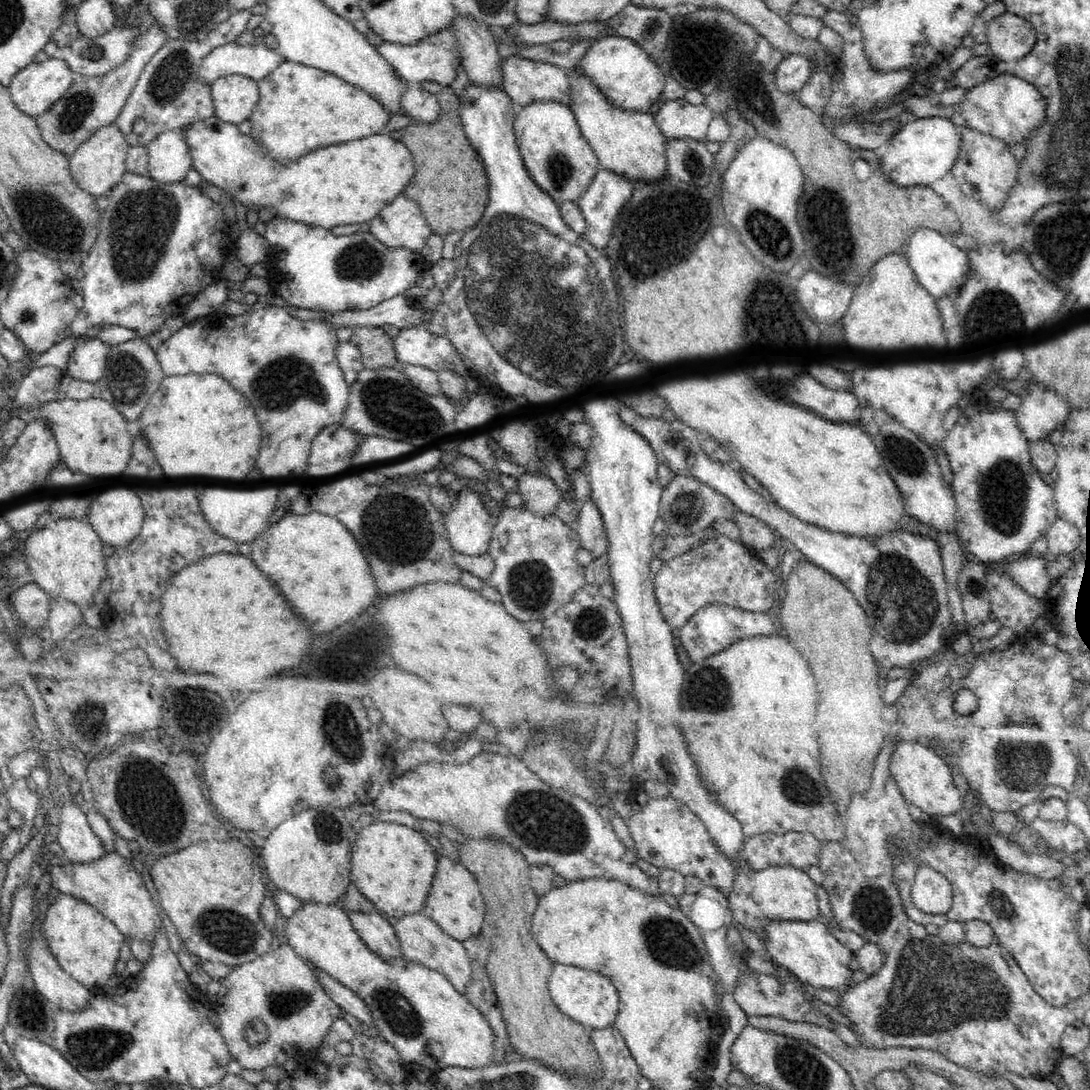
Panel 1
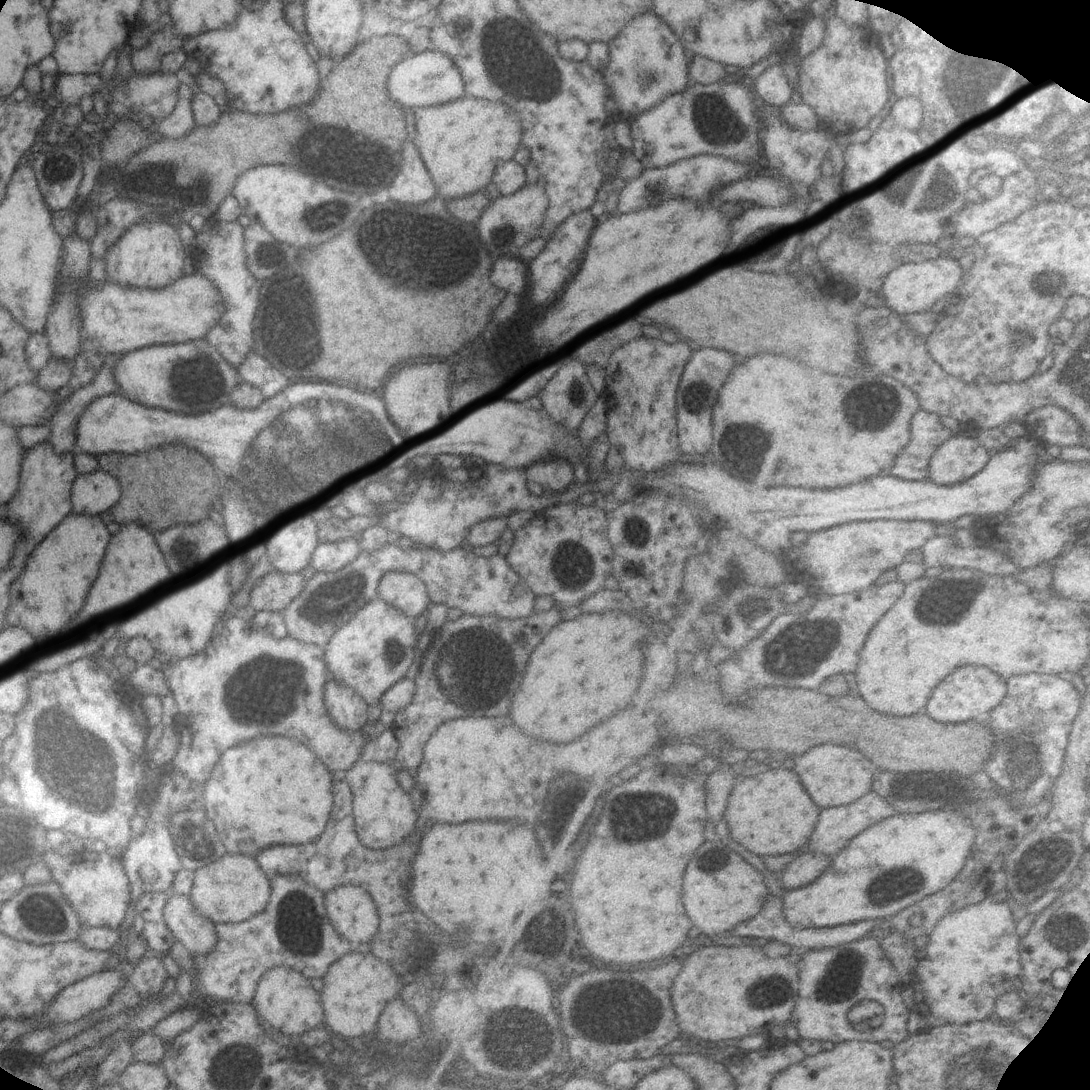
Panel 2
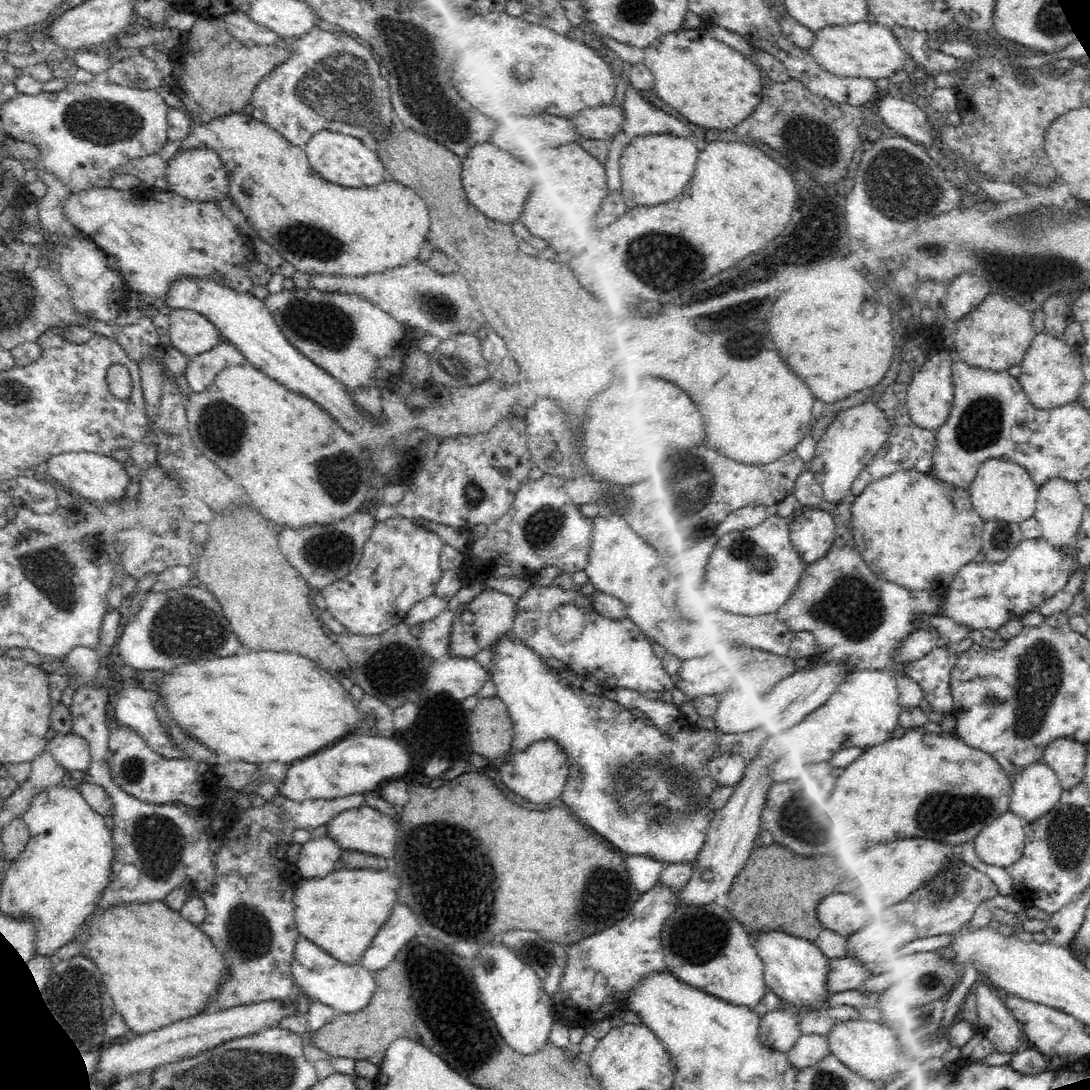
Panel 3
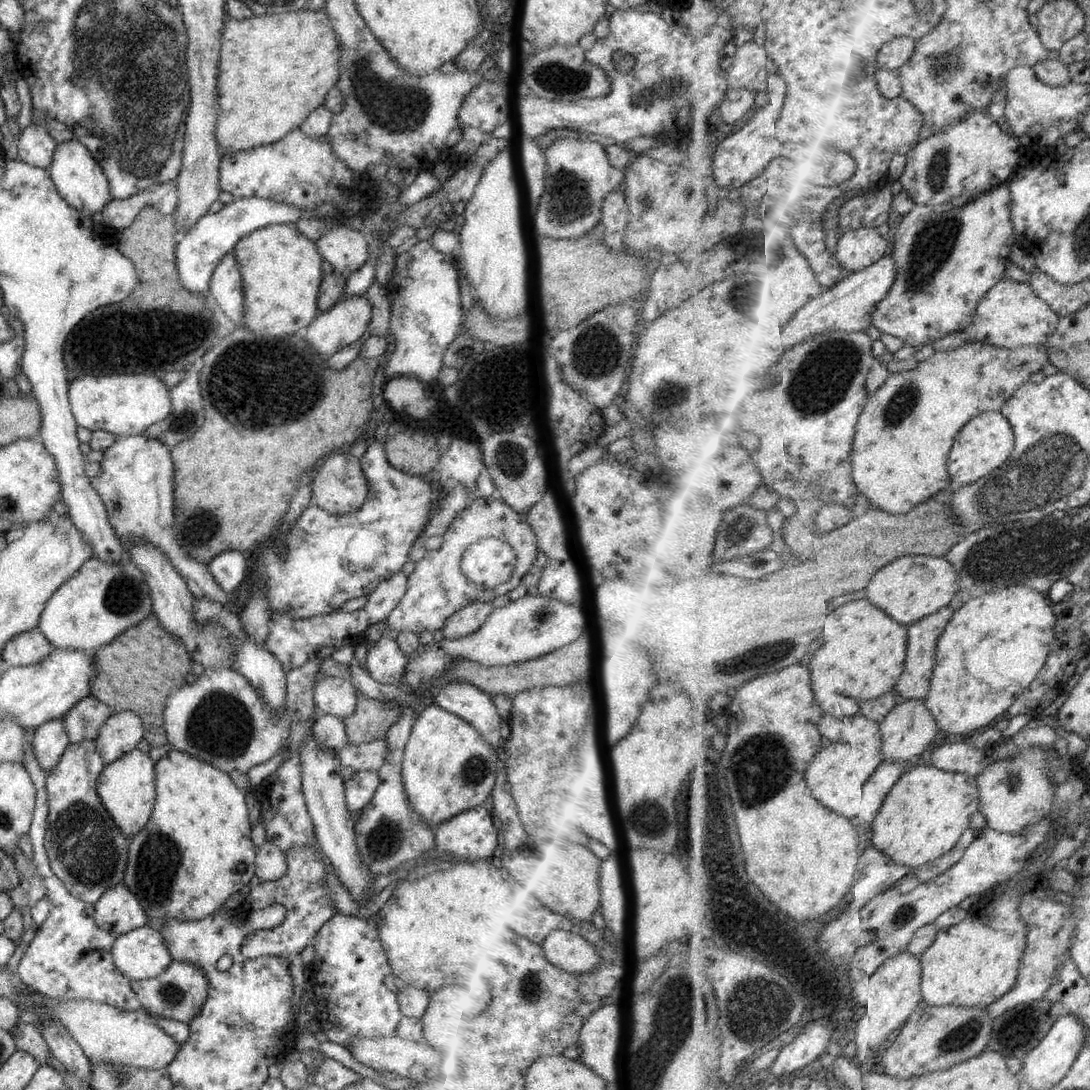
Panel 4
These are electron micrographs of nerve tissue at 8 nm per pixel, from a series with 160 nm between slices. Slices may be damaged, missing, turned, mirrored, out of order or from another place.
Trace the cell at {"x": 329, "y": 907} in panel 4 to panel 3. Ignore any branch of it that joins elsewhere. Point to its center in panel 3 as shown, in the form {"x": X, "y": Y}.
{"x": 932, "y": 672}

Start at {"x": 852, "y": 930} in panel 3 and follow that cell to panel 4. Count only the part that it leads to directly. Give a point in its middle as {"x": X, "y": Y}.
{"x": 120, "y": 734}

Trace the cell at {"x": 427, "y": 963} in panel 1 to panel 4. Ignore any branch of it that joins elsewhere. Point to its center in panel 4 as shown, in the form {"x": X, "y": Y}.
{"x": 916, "y": 682}

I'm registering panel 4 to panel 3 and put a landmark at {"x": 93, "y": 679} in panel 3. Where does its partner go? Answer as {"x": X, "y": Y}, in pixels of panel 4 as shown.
{"x": 546, "y": 98}

